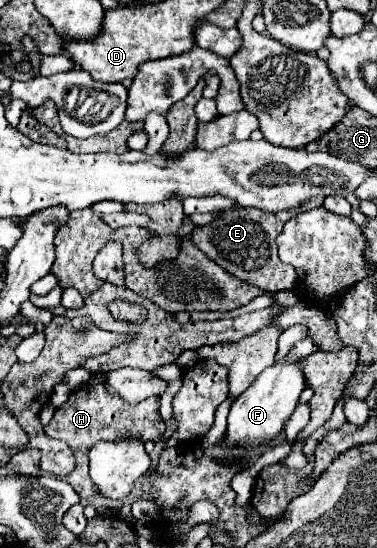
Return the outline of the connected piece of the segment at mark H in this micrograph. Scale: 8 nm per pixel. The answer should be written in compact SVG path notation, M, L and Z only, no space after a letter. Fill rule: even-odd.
M85 384L79 390L73 390L63 406L59 406L47 426L43 426L45 434L51 438L59 438L67 442L73 448L73 454L77 458L75 470L69 474L69 484L75 488L75 492L81 498L93 498L91 492L91 480L89 480L89 462L87 454L89 448L99 440L119 440L123 436L139 438L141 442L153 440L159 442L165 432L165 422L159 414L159 398L151 396L139 404L125 402L109 384Z

